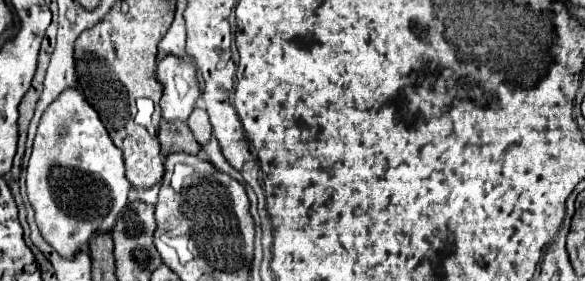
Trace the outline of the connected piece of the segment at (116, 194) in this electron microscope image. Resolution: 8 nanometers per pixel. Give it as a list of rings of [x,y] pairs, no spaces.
[[[76,88],[64,90],[44,110],[34,138],[32,156],[28,162],[26,188],[28,200],[36,212],[36,224],[40,228],[42,238],[62,256],[72,256],[74,252],[84,248],[94,234],[110,232],[114,228],[118,214],[128,204],[128,192],[132,186],[124,176],[122,152],[114,146],[96,110],[86,102],[86,98]]]

